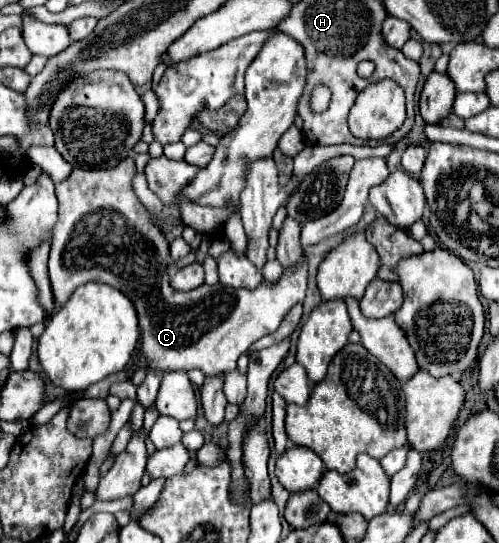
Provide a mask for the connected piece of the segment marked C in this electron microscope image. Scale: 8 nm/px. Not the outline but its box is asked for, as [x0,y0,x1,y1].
[48,157,308,375]

